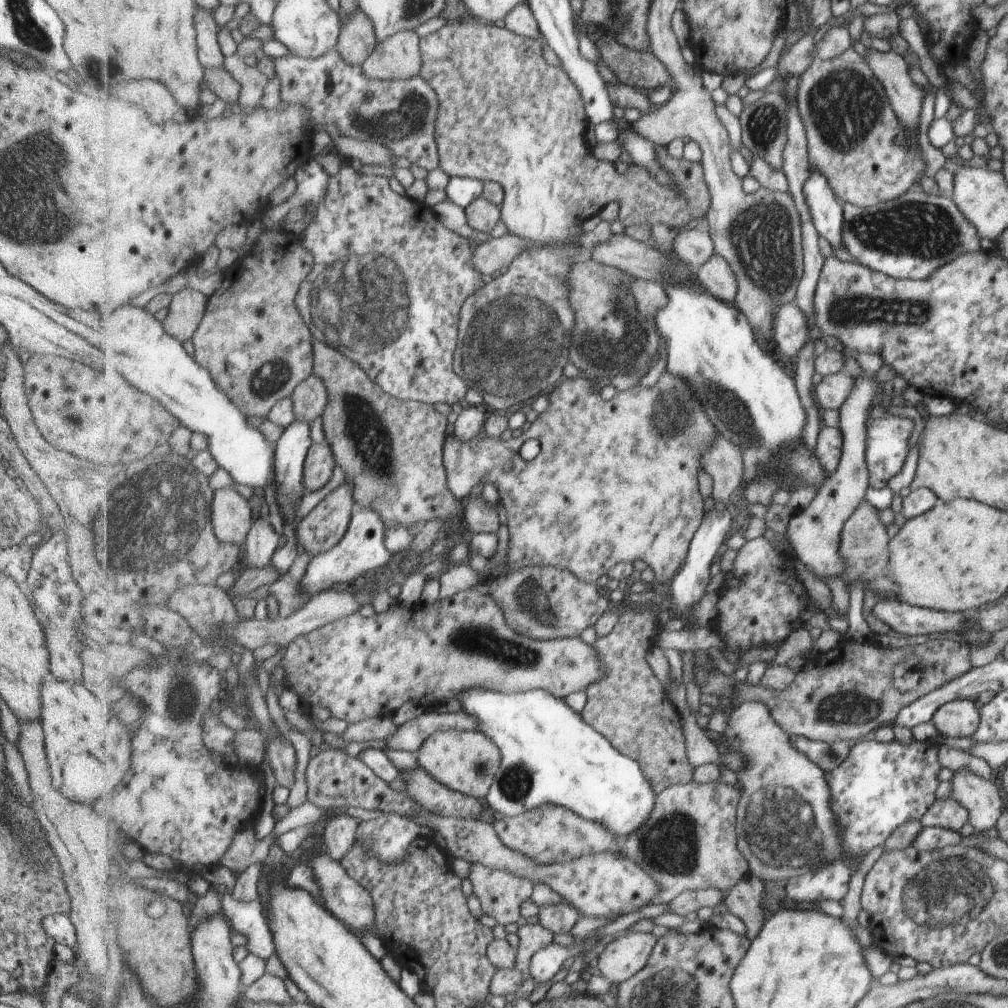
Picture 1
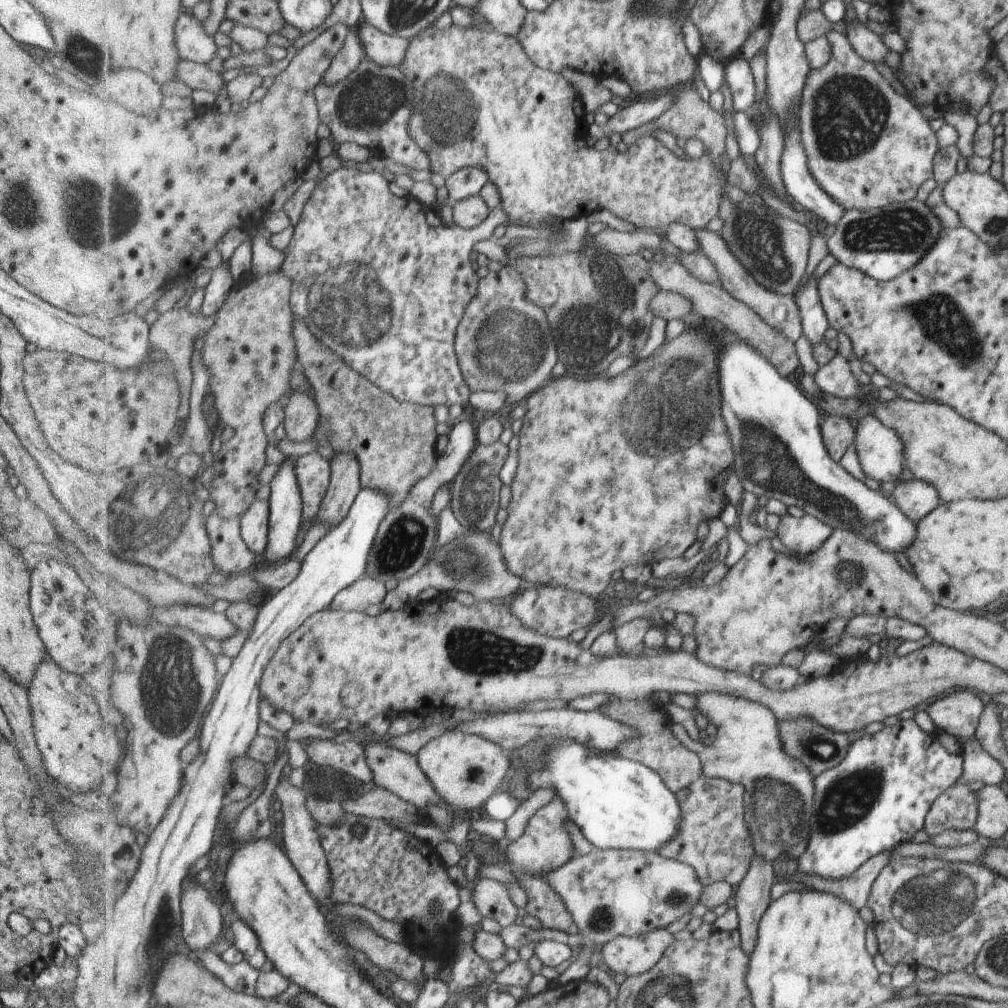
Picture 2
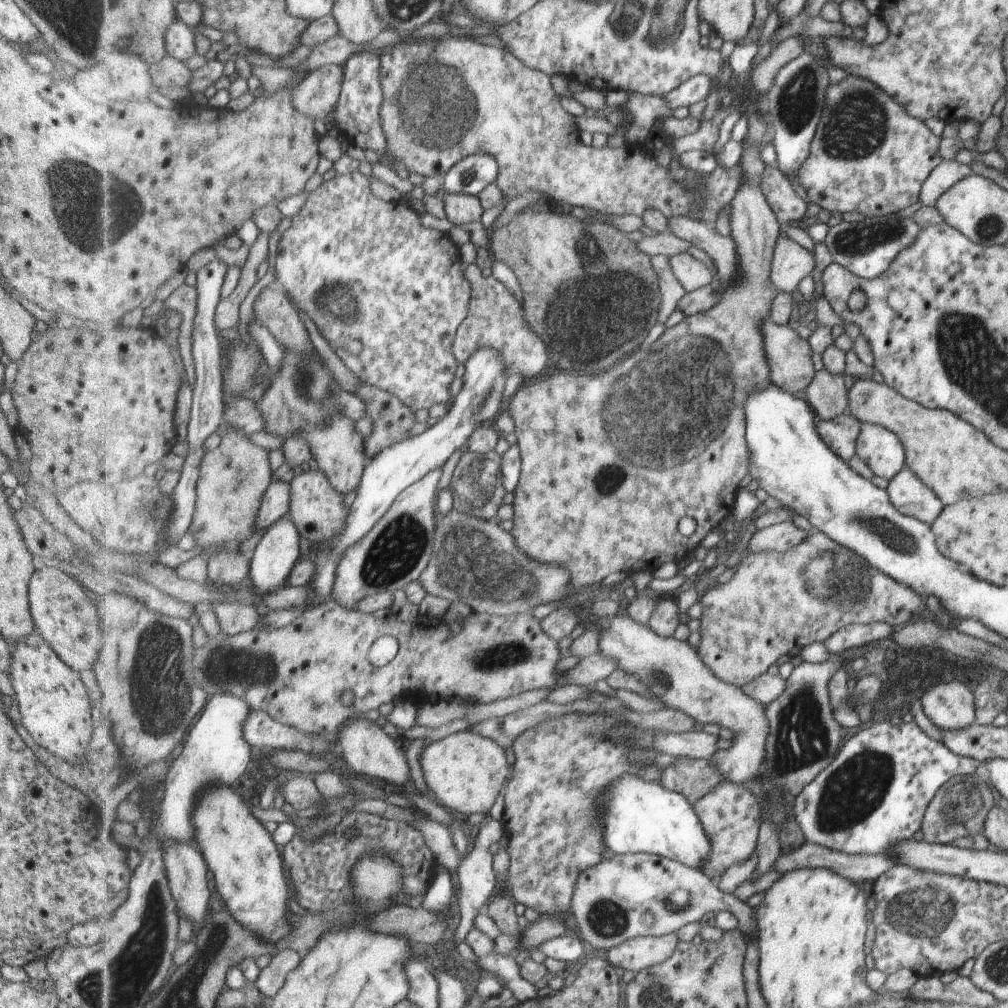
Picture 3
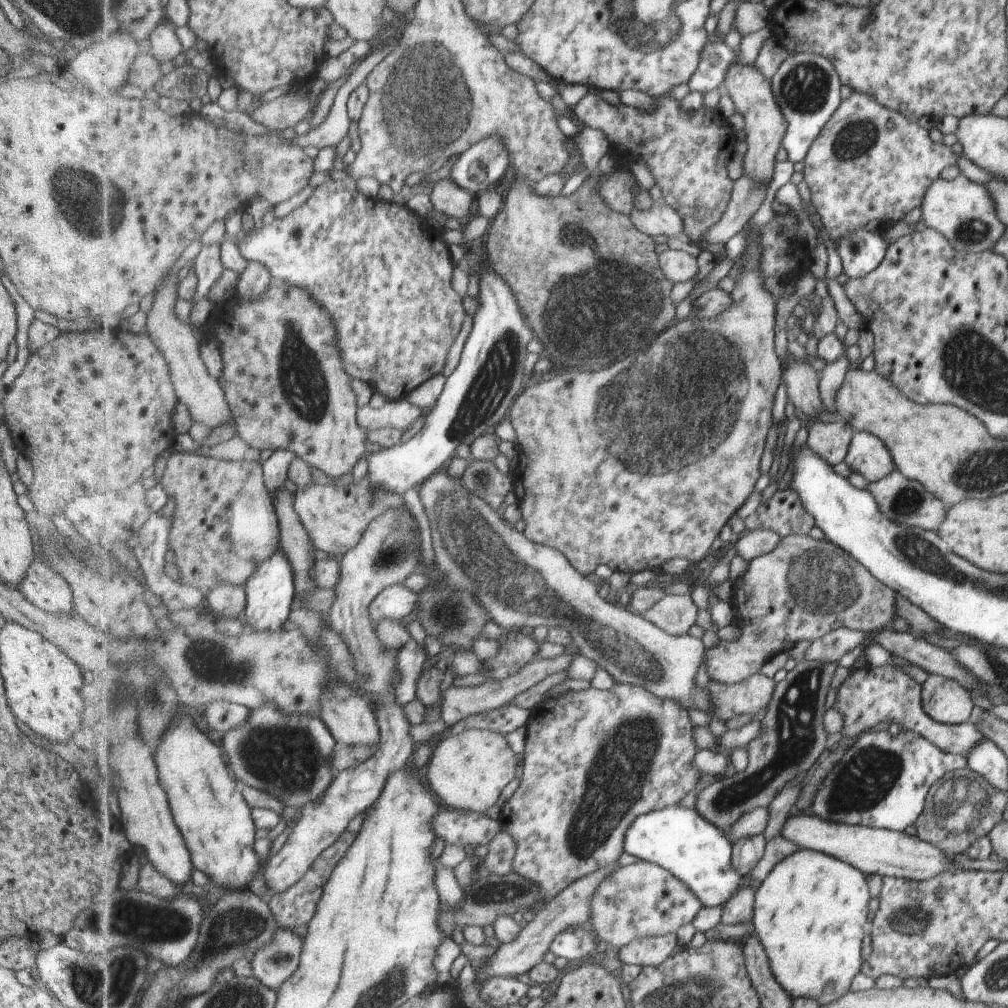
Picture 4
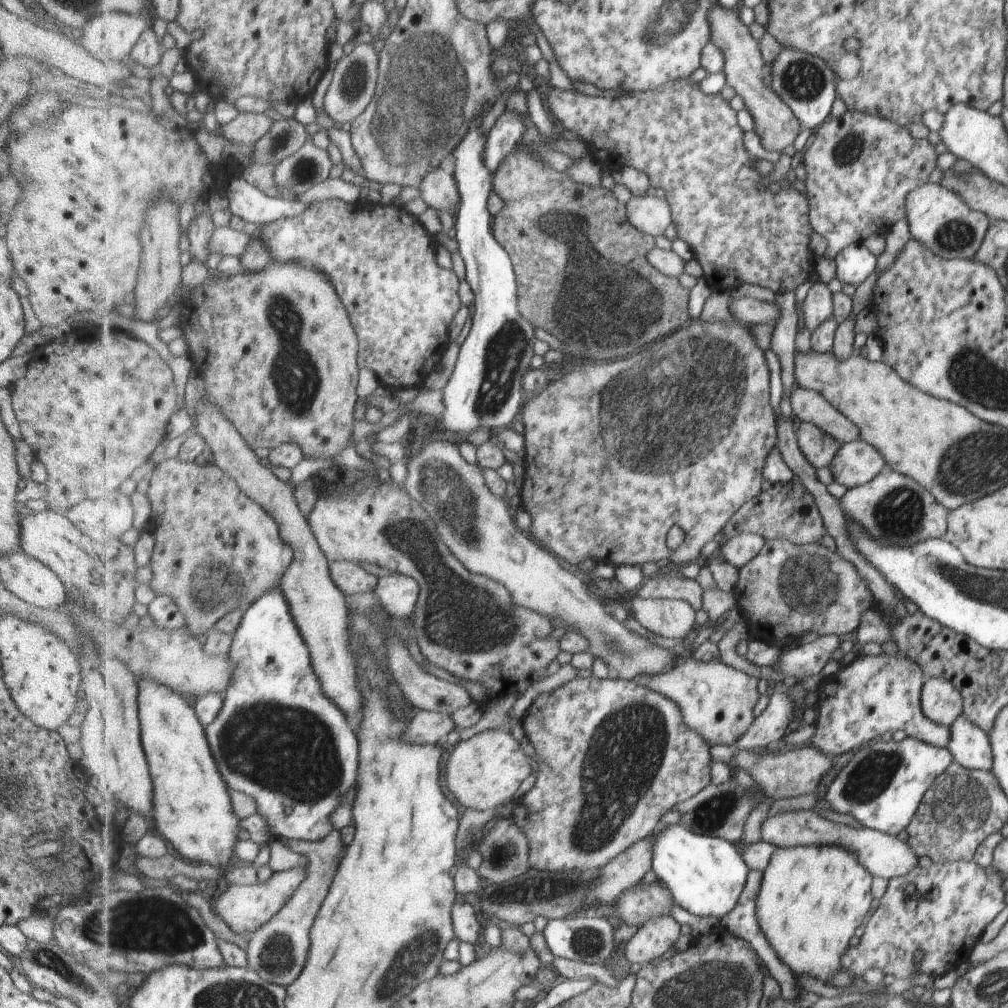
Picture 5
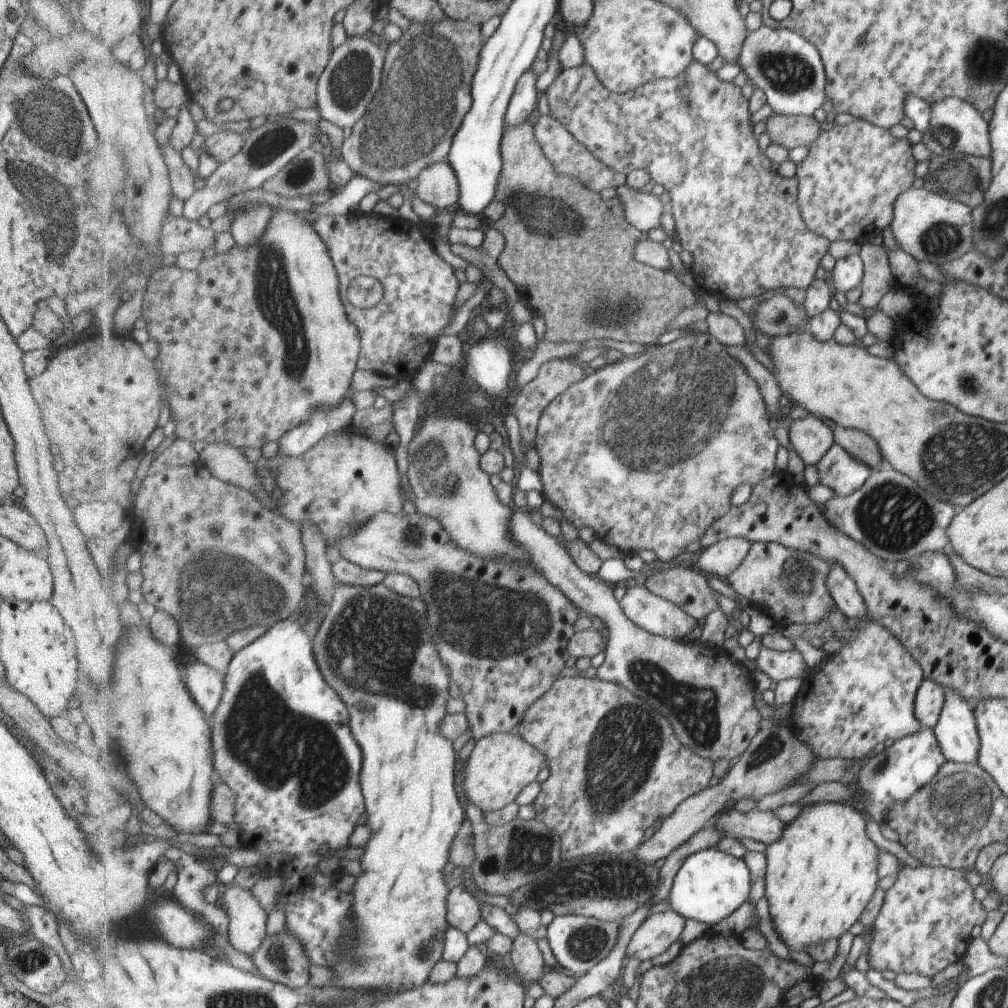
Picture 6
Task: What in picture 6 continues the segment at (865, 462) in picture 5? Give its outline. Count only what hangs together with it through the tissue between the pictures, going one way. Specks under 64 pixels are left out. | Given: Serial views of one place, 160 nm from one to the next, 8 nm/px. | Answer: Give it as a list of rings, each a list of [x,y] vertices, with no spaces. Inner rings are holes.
[[[833,442],[815,464],[818,483],[831,488],[833,497],[855,492],[867,480],[871,470],[853,459],[851,454]]]

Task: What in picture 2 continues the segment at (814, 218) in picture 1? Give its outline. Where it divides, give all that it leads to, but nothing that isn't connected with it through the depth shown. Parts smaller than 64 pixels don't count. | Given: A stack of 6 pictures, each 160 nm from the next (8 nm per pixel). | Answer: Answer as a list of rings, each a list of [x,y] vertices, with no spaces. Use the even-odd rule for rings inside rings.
[[[799,117],[787,120],[783,126],[785,136],[782,136],[783,150],[781,152],[781,160],[779,160],[779,174],[785,186],[785,193],[795,202],[798,203],[805,211],[816,216],[819,221],[829,225],[837,225],[843,216],[843,208],[833,202],[831,198],[823,190],[821,190],[816,180],[812,178],[811,172],[808,171],[807,158],[804,153],[804,148],[801,146],[799,138]]]

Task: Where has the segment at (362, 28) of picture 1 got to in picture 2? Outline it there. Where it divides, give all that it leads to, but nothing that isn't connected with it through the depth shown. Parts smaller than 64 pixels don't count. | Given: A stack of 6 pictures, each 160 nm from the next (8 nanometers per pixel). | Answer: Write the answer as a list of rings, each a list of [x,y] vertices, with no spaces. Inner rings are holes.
[[[359,29],[351,30],[343,49],[337,54],[337,57],[333,60],[331,68],[328,73],[324,75],[325,84],[339,84],[343,82],[349,74],[353,74],[361,60],[366,59],[363,42],[359,38]]]

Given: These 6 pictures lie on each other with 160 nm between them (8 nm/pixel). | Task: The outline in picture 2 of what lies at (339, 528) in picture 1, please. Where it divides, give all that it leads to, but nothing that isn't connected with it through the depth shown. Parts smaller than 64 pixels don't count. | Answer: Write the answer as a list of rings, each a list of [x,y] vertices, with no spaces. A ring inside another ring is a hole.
[[[335,452],[330,463],[333,478],[316,521],[334,529],[348,517],[363,487],[360,482],[361,464],[353,452]]]

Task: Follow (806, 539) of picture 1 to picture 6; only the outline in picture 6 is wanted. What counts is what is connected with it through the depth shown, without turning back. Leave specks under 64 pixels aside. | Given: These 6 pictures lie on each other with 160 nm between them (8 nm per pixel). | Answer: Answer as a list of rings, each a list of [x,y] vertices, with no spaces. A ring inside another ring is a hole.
[[[741,537],[720,540],[716,545],[701,550],[696,564],[709,577],[727,581],[744,564],[752,544],[750,540]]]

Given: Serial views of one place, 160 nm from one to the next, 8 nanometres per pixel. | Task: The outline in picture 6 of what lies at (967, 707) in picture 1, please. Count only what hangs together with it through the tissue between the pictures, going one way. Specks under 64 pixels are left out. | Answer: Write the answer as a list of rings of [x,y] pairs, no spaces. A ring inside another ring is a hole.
[[[923,679],[915,696],[914,717],[920,723],[920,728],[931,729],[940,716],[941,707],[944,704],[944,689],[940,683],[931,679]]]

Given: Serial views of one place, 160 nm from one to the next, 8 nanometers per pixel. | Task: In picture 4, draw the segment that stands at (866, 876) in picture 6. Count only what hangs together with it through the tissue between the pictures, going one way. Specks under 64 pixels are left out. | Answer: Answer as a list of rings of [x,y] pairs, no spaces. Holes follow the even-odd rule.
[[[799,849],[793,852],[793,854],[785,856],[781,862],[777,862],[777,864],[771,868],[771,872],[765,876],[765,881],[757,887],[753,921],[756,929],[755,934],[761,940],[765,948],[765,955],[773,980],[777,982],[777,986],[779,986],[792,1001],[799,997],[808,998],[816,1001],[820,1007],[829,1004],[829,1002],[836,1001],[841,998],[843,994],[847,994],[847,988],[849,988],[851,978],[857,974],[857,968],[861,968],[859,948],[861,948],[861,938],[863,938],[863,928],[861,928],[861,926],[867,922],[867,902],[869,902],[867,886],[868,884],[865,884],[865,876],[848,863],[843,863],[831,855],[818,851]]]

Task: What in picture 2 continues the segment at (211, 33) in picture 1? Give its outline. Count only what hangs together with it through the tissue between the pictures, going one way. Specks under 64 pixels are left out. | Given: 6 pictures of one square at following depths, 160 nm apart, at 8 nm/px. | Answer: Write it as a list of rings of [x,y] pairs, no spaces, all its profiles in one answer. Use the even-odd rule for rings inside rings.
[[[185,10],[177,22],[177,48],[181,59],[205,65],[217,52],[213,36],[205,32],[203,24],[190,10]]]

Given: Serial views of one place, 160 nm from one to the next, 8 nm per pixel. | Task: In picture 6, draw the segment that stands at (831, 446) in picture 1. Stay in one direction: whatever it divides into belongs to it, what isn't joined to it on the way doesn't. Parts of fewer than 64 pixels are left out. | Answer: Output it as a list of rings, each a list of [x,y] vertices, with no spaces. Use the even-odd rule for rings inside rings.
[[[811,414],[790,422],[788,440],[791,450],[799,456],[804,465],[809,466],[815,465],[835,442],[832,430],[816,418],[816,415]]]

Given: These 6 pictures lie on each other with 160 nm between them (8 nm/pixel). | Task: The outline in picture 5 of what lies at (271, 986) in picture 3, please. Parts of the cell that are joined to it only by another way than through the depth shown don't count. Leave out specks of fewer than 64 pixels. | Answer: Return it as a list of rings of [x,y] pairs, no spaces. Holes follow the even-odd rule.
[[[336,829],[327,838],[317,842],[288,839],[287,846],[291,852],[304,855],[306,861],[309,862],[305,870],[306,879],[291,900],[267,924],[264,924],[251,936],[247,949],[249,968],[256,970],[267,982],[286,987],[301,976],[301,972],[307,964],[315,919],[348,851],[342,832]]]

